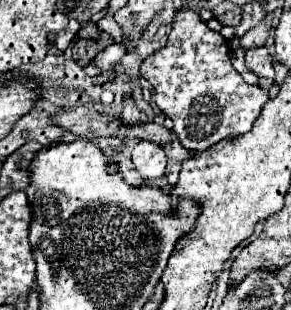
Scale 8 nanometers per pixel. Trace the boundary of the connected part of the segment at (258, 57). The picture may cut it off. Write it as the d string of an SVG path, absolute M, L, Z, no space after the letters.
M256 48L256 50L248 50L246 52L246 68L250 72L254 72L256 76L264 76L264 78L274 78L274 68L272 68L272 58L268 54L268 50Z

